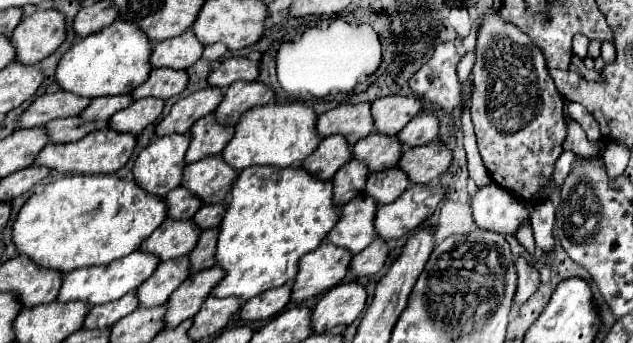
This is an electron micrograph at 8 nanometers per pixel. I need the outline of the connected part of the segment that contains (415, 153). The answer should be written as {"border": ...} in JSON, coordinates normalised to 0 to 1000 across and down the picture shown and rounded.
{"border":[[[695,411],[664,429],[641,429],[629,475],[629,487],[645,504],[651,534],[679,534],[692,522],[711,481],[714,440]]]}

